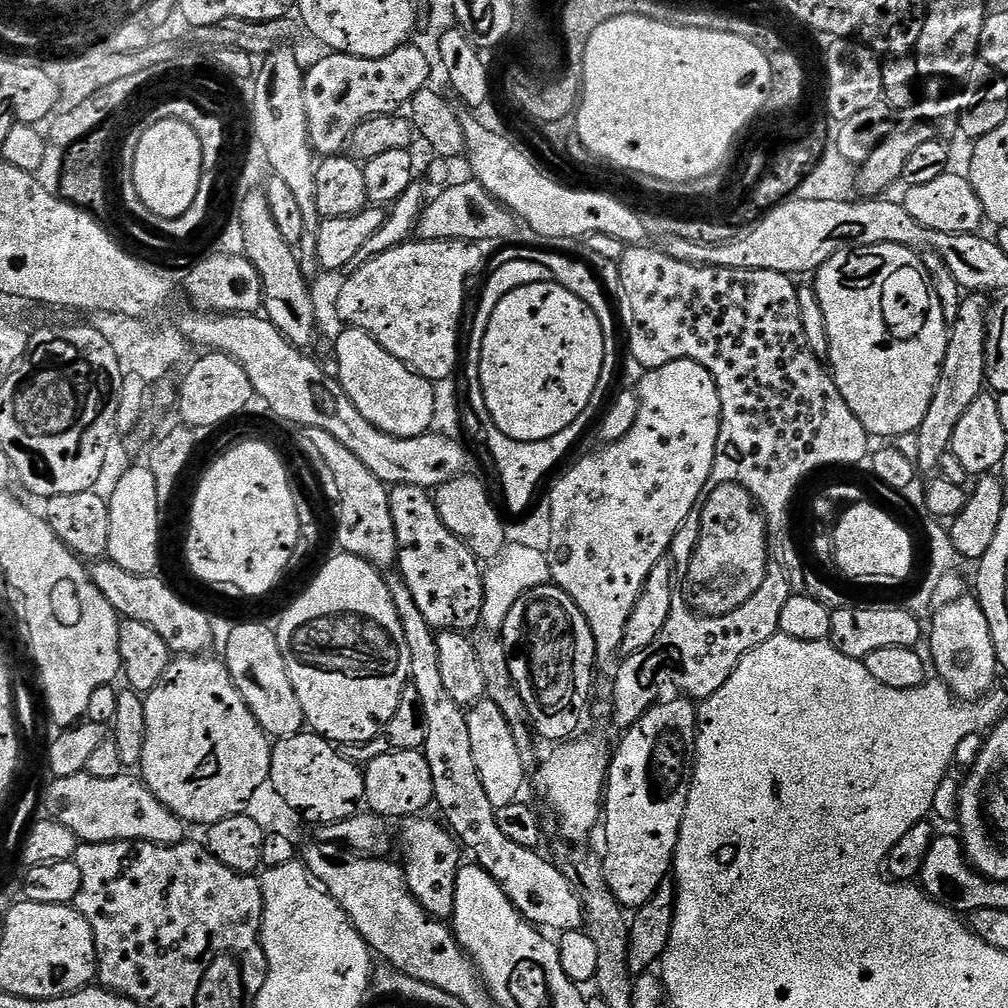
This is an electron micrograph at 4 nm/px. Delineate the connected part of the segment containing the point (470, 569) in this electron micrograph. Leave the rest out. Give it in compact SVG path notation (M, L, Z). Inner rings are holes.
M394 484L388 501L390 518L394 518L398 574L406 586L410 586L410 594L414 594L414 603L422 610L422 618L440 632L471 633L480 624L482 614L484 573L481 561L448 529L446 522L442 522L429 489Z

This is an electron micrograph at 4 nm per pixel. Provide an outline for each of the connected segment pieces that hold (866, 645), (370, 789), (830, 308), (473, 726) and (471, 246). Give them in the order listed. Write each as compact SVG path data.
M849 602L844 608L832 610L830 618L830 643L846 658L864 660L873 650L885 646L916 648L922 640L922 620L909 612L907 607L896 604L855 604Z
M395 750L374 758L363 769L364 799L363 803L375 815L385 818L404 816L416 818L429 803L434 800L434 778L430 774L430 762L426 762L423 751Z
M879 244L865 248L849 248L834 254L814 273L816 297L826 318L828 335L827 363L846 406L854 410L869 437L908 436L920 427L934 386L942 370L948 345L948 329L938 294L934 294L924 261L913 249L897 244Z
M485 698L471 705L467 713L470 746L474 750L474 763L478 766L482 786L486 786L486 798L490 798L495 808L517 803L524 788L526 769L518 754L518 746L514 746L514 734L510 734L510 726L506 726L506 718L502 718L502 710Z
M413 238L406 244L399 244L386 254L378 254L362 270L351 273L348 281L336 296L336 312L350 328L366 330L382 346L390 350L394 358L408 365L422 378L433 382L444 380L455 373L462 351L462 324L460 315L464 312L464 283L468 275L480 264L481 245L467 240L421 240Z

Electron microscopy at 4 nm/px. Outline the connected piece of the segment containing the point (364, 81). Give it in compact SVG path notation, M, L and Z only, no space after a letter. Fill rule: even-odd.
M412 42L386 54L386 58L373 60L339 54L324 55L328 56L322 57L302 76L309 142L321 157L343 153L354 130L362 122L403 109L400 107L411 102L418 90L430 84L431 66Z

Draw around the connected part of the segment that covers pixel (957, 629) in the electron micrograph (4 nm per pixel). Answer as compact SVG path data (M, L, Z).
M957 595L939 605L930 616L931 622L932 629L926 632L926 644L928 640L928 648L932 651L930 664L953 696L961 702L975 702L993 691L998 684L996 651L990 634L990 622L986 622L986 614L975 595Z

